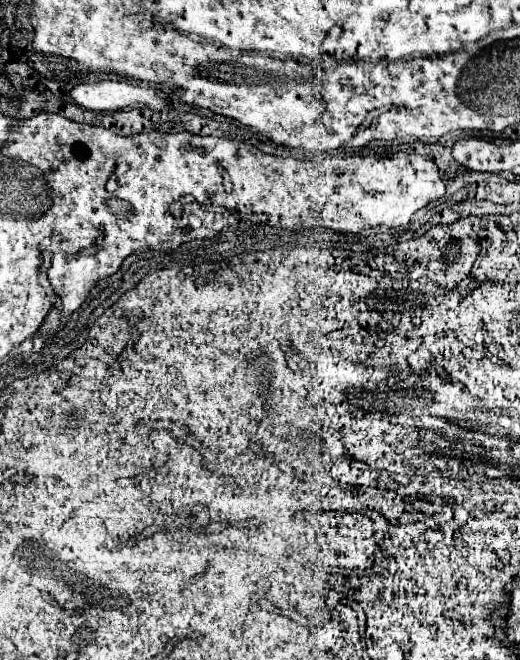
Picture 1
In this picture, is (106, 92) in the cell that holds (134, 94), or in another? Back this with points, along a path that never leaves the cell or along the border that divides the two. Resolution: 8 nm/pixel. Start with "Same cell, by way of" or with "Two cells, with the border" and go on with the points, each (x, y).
Same cell, by way of (120, 94)

